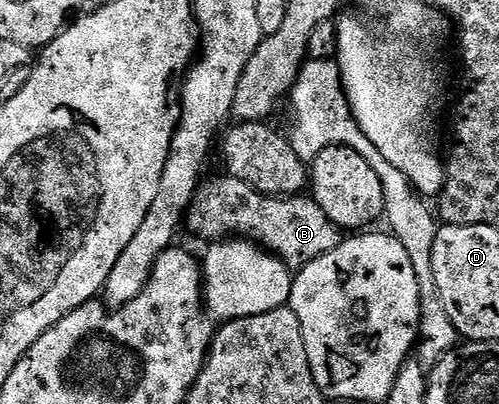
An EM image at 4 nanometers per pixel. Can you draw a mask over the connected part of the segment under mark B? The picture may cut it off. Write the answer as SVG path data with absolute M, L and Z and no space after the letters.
M228 174L200 183L187 208L185 228L206 242L246 238L274 252L292 270L309 266L309 262L329 254L341 242L341 230L310 195L270 196Z

